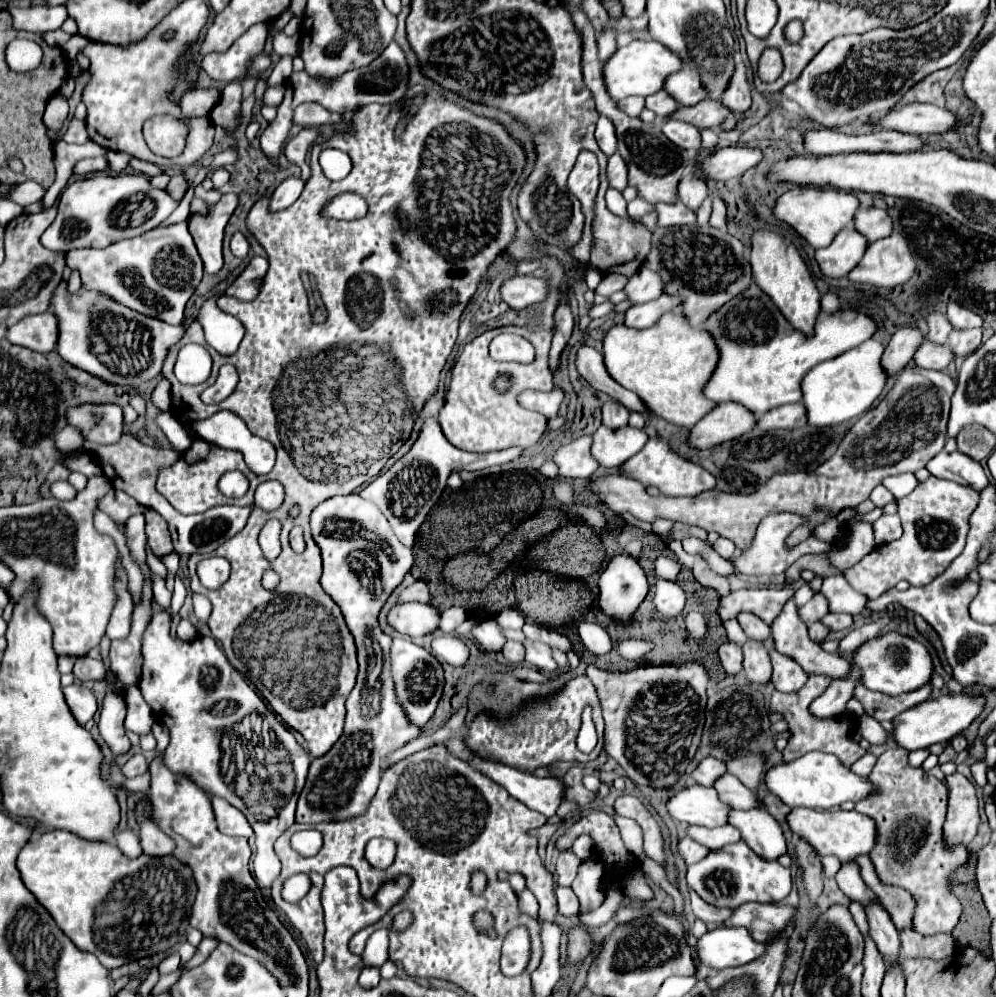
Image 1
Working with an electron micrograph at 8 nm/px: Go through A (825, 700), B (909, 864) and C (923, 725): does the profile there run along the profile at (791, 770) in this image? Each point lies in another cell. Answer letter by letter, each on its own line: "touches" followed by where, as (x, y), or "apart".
A: apart
B: touches (870, 793)
C: apart

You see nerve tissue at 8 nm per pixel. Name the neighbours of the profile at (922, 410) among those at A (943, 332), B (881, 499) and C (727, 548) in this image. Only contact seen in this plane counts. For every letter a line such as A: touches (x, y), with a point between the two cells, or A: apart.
A: apart
B: touches (874, 488)
C: touches (731, 541)

